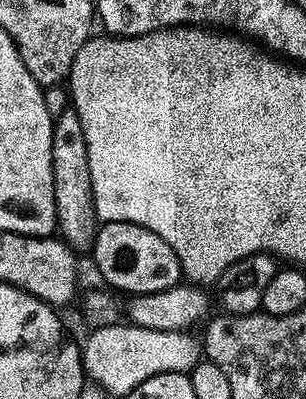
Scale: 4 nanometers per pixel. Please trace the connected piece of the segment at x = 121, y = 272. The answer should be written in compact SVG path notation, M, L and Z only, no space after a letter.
M102 223L94 237L93 255L99 273L111 283L107 284L118 293L130 291L131 296L156 293L160 289L178 286L183 278L182 266L178 263L176 253L172 253L168 244L160 237L156 237L156 233L152 233L152 229L142 227L139 223Z

